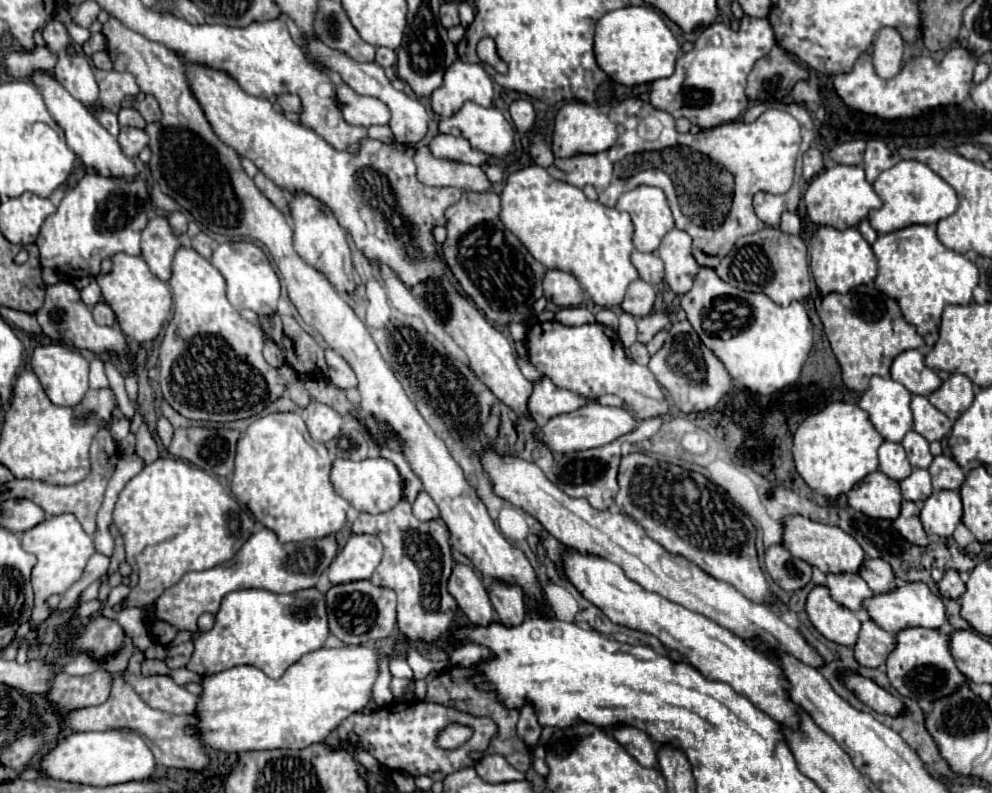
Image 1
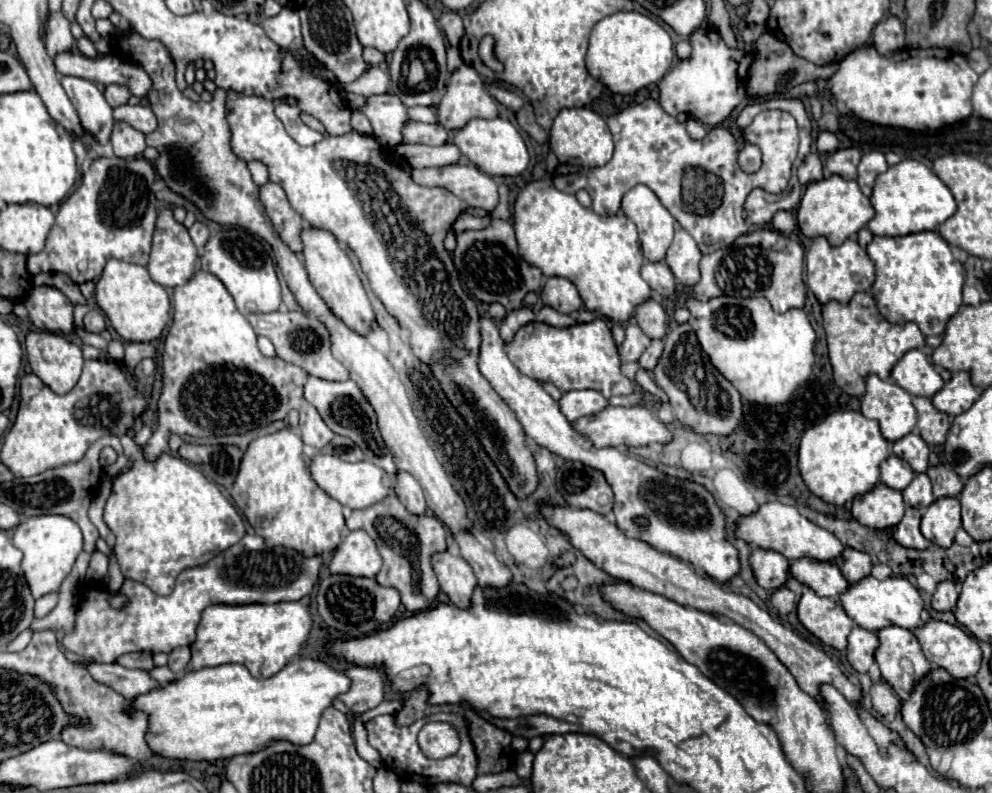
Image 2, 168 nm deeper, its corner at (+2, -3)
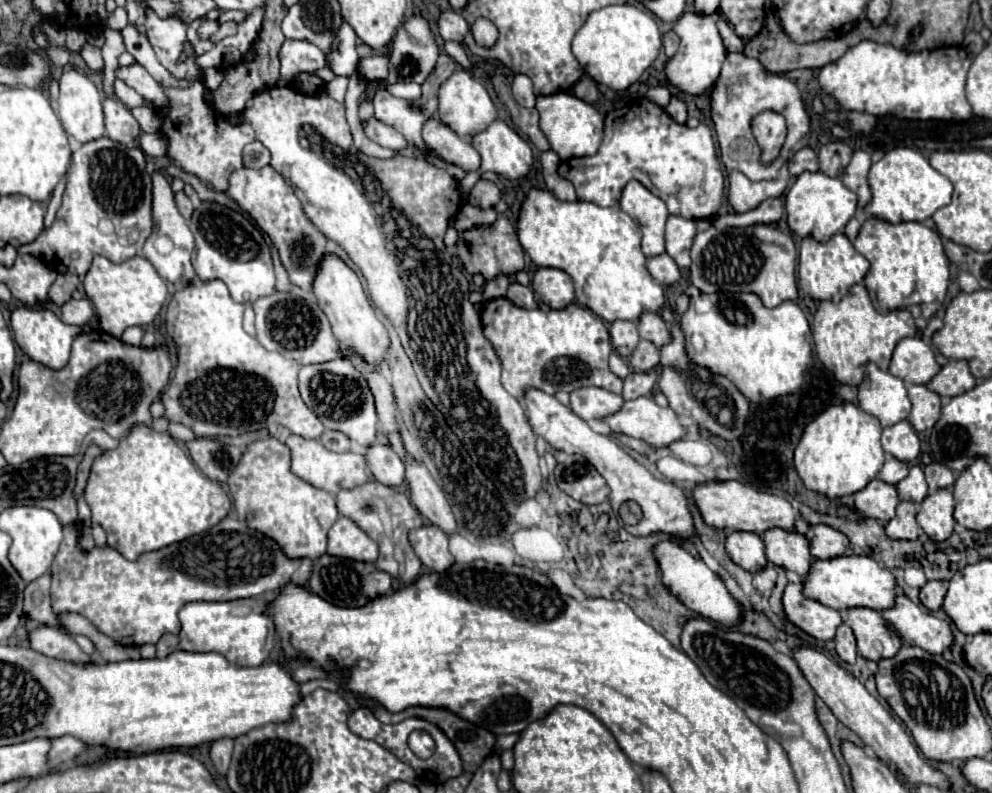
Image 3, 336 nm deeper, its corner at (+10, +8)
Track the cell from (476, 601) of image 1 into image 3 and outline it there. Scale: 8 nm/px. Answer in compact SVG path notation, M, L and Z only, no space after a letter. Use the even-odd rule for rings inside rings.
M432 524L412 530L410 544L412 544L416 556L420 558L420 562L430 572L444 572L456 562L448 550L448 536Z

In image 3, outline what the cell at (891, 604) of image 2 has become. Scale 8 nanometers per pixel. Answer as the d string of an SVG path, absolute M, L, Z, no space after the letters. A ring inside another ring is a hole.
M848 554L836 560L816 560L816 564L812 564L812 572L808 572L804 580L804 594L834 610L872 608L880 612L892 608L898 598L896 578L888 568L882 568L870 556L848 556Z

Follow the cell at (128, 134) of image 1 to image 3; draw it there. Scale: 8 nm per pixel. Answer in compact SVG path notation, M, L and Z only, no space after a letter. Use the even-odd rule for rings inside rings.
M116 98L104 100L104 118L106 118L106 136L120 144L130 144L138 138L140 126L130 114L128 106L124 106Z

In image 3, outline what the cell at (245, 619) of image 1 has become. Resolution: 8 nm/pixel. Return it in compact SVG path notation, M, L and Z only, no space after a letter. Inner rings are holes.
M266 596L244 598L232 602L188 602L180 610L180 650L186 652L218 652L240 666L260 666L274 646L274 622L268 614L270 600Z

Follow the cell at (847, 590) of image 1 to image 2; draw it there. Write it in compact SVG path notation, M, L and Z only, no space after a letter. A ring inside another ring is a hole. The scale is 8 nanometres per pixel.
M794 559L790 561L788 573L820 597L838 597L848 587L848 581L844 579L836 563L820 563L816 559Z

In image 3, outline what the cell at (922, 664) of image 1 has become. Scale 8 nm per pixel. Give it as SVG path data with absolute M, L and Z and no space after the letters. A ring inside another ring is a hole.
M852 608L848 610L848 618L844 620L852 630L856 640L860 642L860 654L866 660L882 660L894 658L902 648L900 634L882 618L878 610L870 608Z

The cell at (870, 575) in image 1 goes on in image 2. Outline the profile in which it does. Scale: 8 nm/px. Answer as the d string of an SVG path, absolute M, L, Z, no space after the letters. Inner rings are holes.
M844 547L844 555L840 555L840 559L836 559L836 563L838 563L842 575L850 583L856 583L862 577L870 575L870 567L872 567L870 555L862 553L862 551L856 551L852 547Z

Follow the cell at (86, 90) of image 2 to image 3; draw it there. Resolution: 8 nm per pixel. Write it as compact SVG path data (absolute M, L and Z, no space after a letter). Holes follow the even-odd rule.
M66 66L60 76L60 118L70 136L78 142L90 142L104 136L104 112L102 112L102 98L96 84L80 70Z

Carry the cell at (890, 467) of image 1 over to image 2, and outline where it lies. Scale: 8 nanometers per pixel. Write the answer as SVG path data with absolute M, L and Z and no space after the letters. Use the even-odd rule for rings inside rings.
M894 455L880 465L880 471L882 471L880 481L896 491L904 491L904 487L908 487L908 483L914 479L914 471L908 467L908 463L896 459Z

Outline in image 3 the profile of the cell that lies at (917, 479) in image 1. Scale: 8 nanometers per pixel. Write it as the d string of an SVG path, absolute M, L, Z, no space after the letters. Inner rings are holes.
M914 464L908 472L908 476L896 484L898 488L898 496L900 500L910 500L914 504L920 504L924 500L924 496L928 494L928 486L926 486L926 480L924 480L924 472L922 472L922 466Z

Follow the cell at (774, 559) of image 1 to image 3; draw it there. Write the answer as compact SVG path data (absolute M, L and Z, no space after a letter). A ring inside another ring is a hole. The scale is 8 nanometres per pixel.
M732 532L726 538L728 556L744 570L756 574L766 566L766 552L762 536L752 532Z

